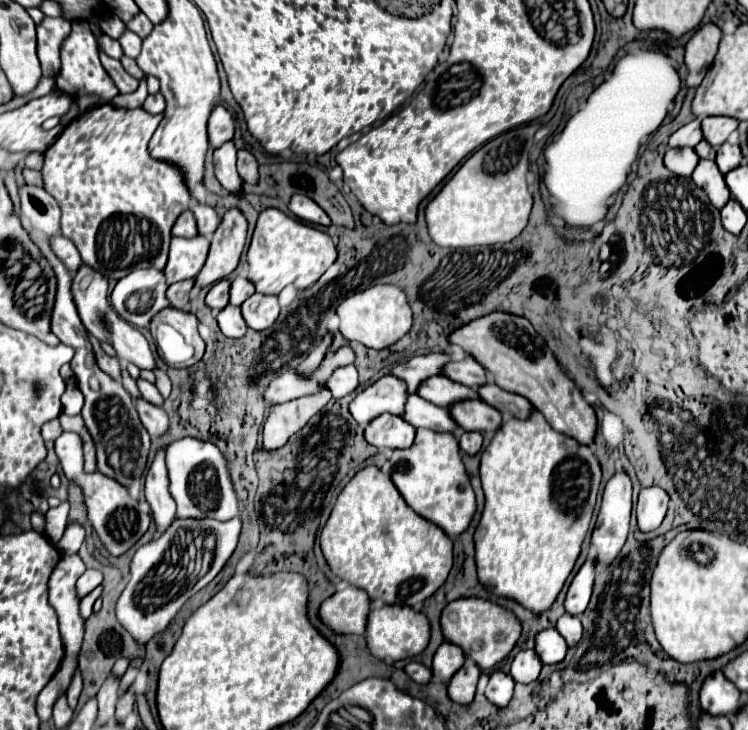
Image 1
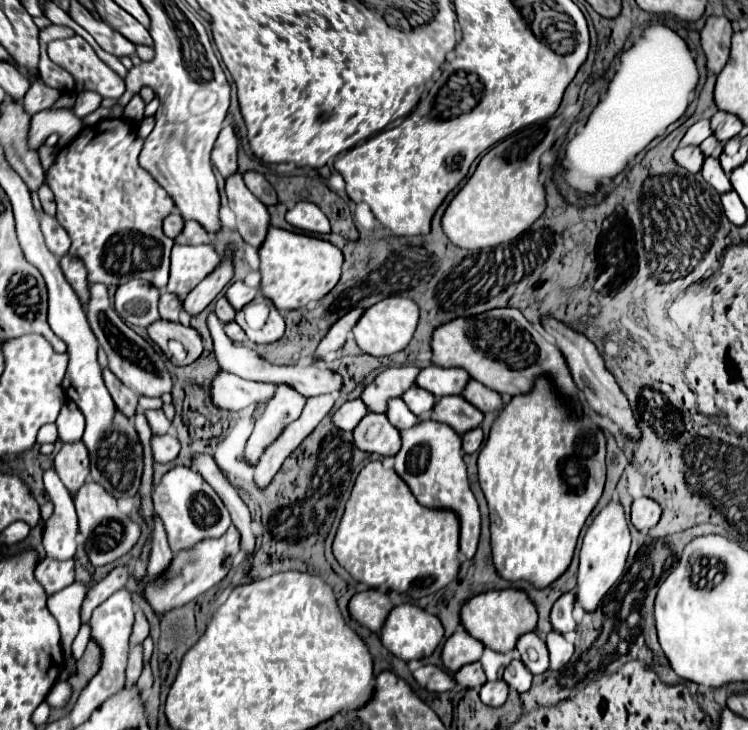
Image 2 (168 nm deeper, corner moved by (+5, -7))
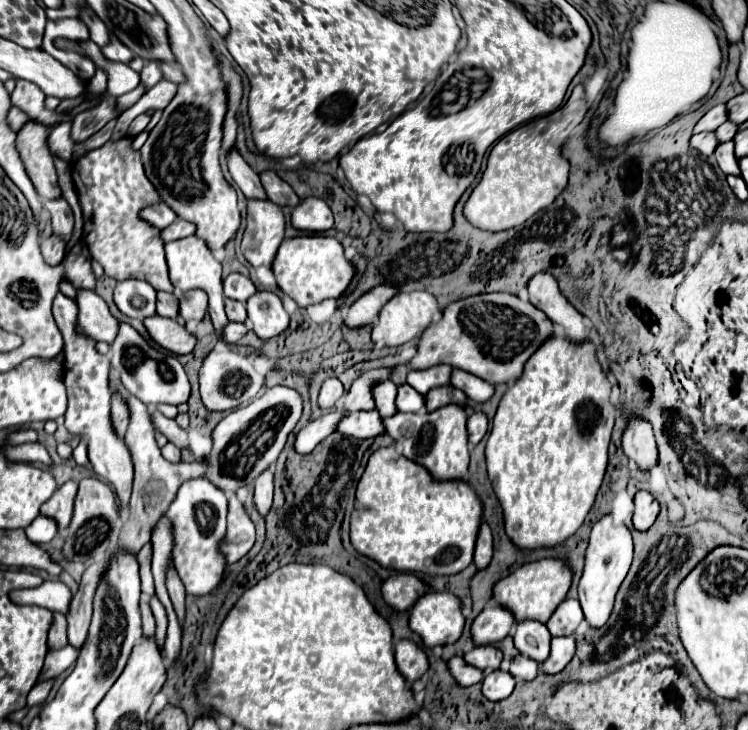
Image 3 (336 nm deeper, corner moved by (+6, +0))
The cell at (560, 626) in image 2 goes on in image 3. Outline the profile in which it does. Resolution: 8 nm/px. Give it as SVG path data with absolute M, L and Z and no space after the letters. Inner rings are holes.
M566 599L548 619L546 627L552 635L572 635L576 627L582 623L584 615L578 599Z

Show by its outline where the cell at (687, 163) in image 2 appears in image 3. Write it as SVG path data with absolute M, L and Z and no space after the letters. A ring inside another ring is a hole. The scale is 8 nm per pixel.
M698 133L698 135L692 135L690 145L698 149L702 155L712 155L714 149L718 147L718 139L716 139L716 133Z

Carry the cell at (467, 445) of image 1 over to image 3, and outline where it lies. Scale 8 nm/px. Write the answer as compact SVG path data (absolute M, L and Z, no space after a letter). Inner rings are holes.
M472 413L468 417L468 437L470 437L470 443L476 445L488 431L488 419L484 413Z

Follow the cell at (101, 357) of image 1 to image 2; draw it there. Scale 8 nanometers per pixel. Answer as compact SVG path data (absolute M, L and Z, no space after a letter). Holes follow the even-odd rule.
M103 368L103 380L105 380L105 386L107 386L115 406L125 416L129 416L129 420L133 420L133 414L137 410L137 396L135 396L135 392L125 388L125 384L121 384L121 380L117 380L113 376L113 372L109 372L109 368Z

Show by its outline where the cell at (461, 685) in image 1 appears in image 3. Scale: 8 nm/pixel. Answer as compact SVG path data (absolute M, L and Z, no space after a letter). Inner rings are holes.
M480 645L480 647L472 647L464 659L468 661L468 665L474 665L486 673L494 671L500 667L502 661L502 651L496 649L494 645Z

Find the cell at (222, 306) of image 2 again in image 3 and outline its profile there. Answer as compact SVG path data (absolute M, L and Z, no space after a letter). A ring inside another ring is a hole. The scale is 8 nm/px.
M226 299L226 315L230 321L236 321L236 323L244 323L248 317L244 303L232 301L232 299Z

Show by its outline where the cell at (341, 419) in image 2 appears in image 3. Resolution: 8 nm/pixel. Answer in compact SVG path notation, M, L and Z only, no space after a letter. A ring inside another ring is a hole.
M330 411L314 421L310 421L308 425L304 425L298 433L296 433L296 441L294 441L294 449L300 455L310 453L322 439L326 439L334 429L336 423L340 421L340 417L344 417L344 411Z

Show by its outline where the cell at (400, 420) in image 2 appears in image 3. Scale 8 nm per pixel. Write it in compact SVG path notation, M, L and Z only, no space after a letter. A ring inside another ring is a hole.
M390 379L378 381L378 383L372 387L372 397L374 397L374 403L376 403L376 411L378 411L382 417L390 417L390 415L396 413L396 405L394 405L396 385L394 385Z

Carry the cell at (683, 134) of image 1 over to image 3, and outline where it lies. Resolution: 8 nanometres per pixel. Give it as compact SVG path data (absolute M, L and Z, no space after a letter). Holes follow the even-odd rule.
M720 103L716 107L712 107L694 127L694 133L700 133L700 131L716 131L724 121L728 119L728 109L726 109L726 103Z

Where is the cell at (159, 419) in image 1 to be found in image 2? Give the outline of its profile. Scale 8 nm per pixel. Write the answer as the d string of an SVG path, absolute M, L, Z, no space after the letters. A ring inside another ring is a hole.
M153 434L151 436L151 452L157 462L171 462L179 454L179 448L181 448L179 440L173 438L171 434L163 434L163 436Z

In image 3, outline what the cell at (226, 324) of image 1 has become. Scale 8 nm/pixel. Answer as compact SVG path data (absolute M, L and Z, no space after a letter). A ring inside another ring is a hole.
M228 323L228 325L222 329L222 341L228 343L228 345L234 345L234 343L238 343L246 333L248 333L248 327L246 327L244 323Z

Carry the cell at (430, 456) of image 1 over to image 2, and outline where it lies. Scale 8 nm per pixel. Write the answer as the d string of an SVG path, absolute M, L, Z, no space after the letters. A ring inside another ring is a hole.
M423 420L421 424L403 430L401 432L403 446L399 454L395 456L393 470L405 480L417 502L425 508L433 510L451 510L457 514L461 522L461 538L459 538L459 550L473 558L479 542L479 506L477 500L469 488L467 482L467 468L463 462L463 450L461 450L461 436L453 432L451 426L435 422L435 420Z

